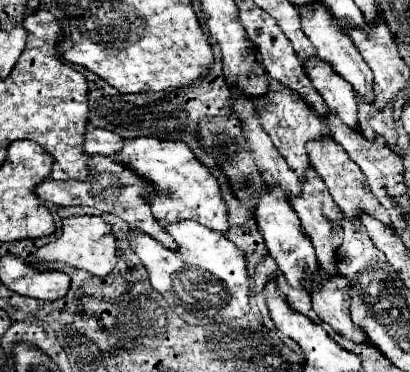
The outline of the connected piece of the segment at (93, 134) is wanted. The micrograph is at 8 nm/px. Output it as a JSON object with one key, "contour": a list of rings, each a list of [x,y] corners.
{"contour":[[[87,128],[87,140],[85,140],[85,152],[87,154],[105,154],[115,156],[123,146],[123,138],[115,132],[103,130],[103,128]]]}

